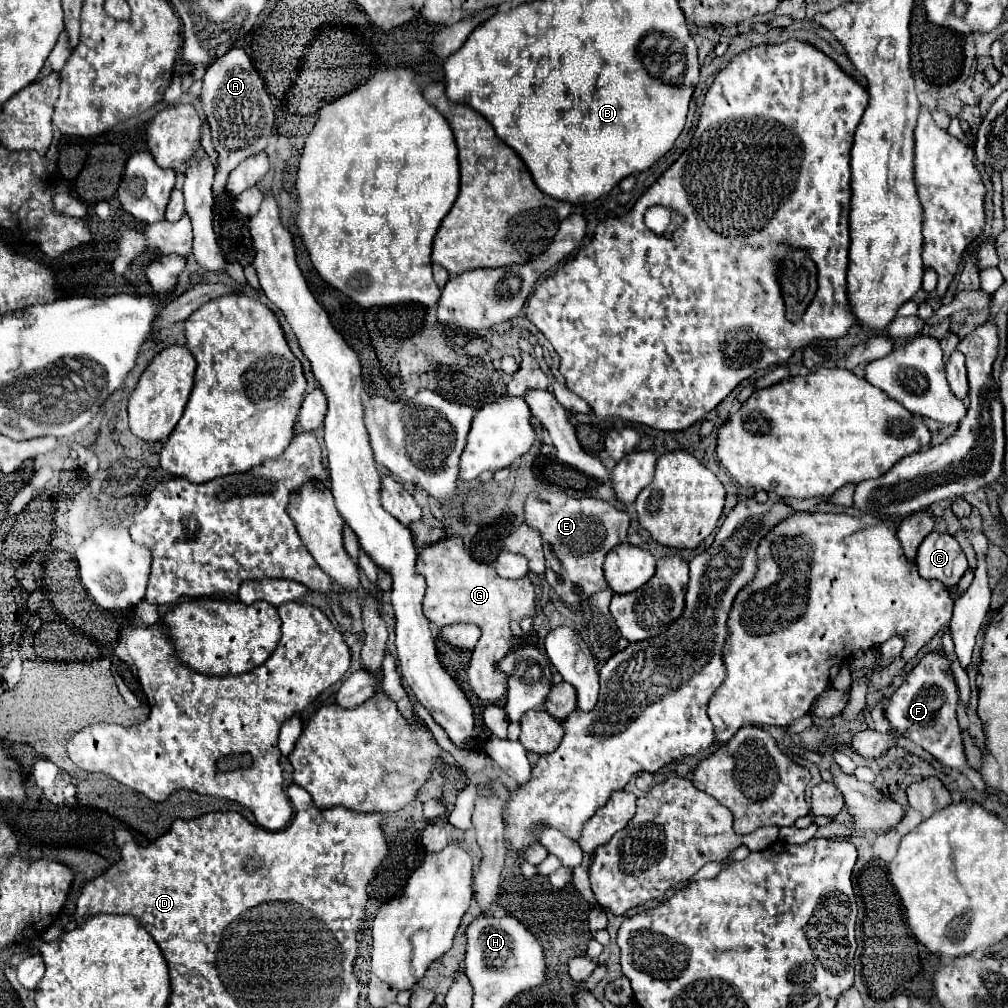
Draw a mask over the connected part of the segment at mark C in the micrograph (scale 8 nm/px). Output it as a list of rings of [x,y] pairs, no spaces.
[[[930,533],[918,547],[918,571],[924,579],[938,579],[946,587],[956,585],[968,569],[966,555],[962,553],[956,537],[950,533]]]

